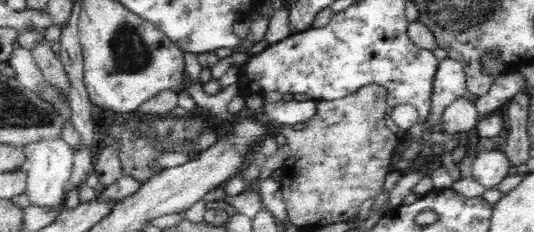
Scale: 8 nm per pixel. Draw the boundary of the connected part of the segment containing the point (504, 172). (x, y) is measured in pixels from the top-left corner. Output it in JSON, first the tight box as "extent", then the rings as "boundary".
{"extent":[471,151,512,191],"boundary":[[[503,151],[480,153],[471,165],[471,177],[487,191],[495,191],[496,185],[512,173],[508,156]]]}

